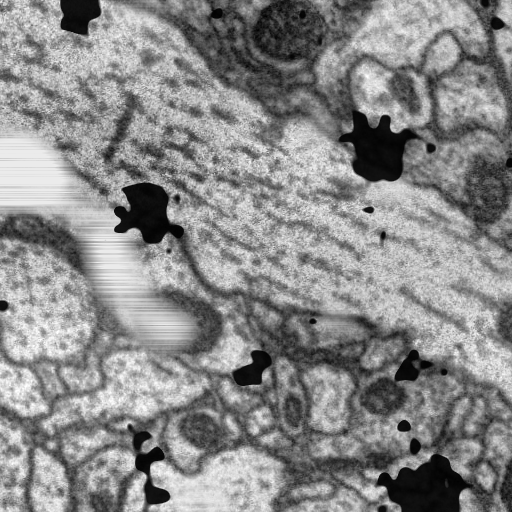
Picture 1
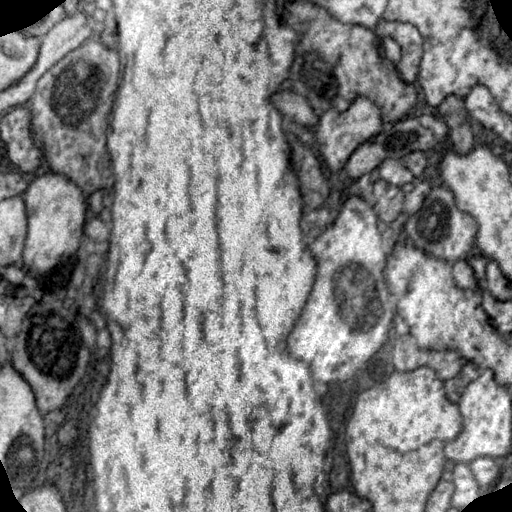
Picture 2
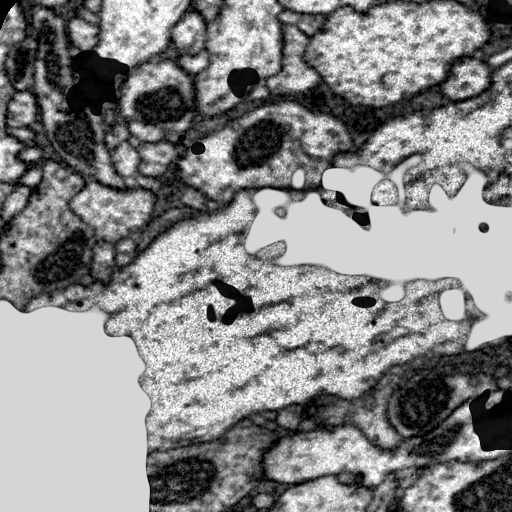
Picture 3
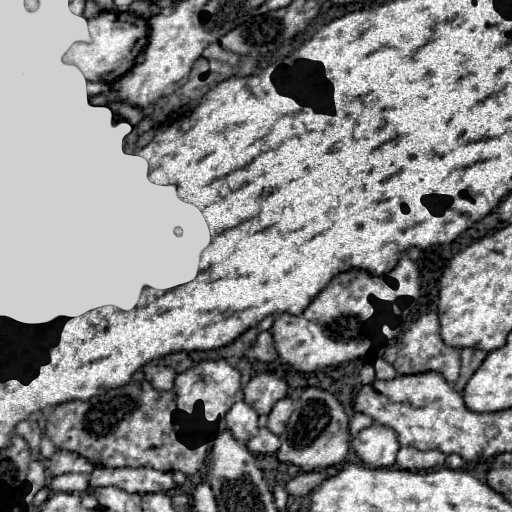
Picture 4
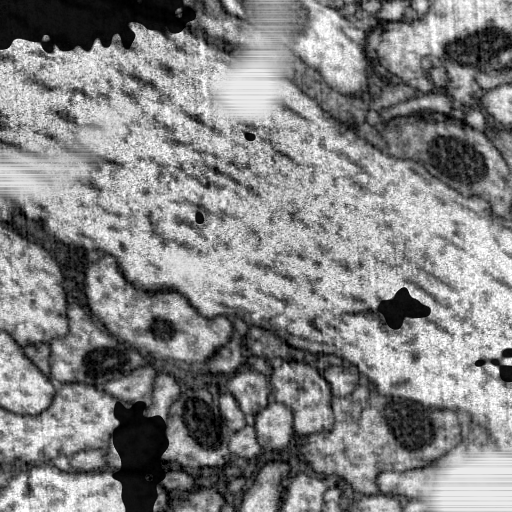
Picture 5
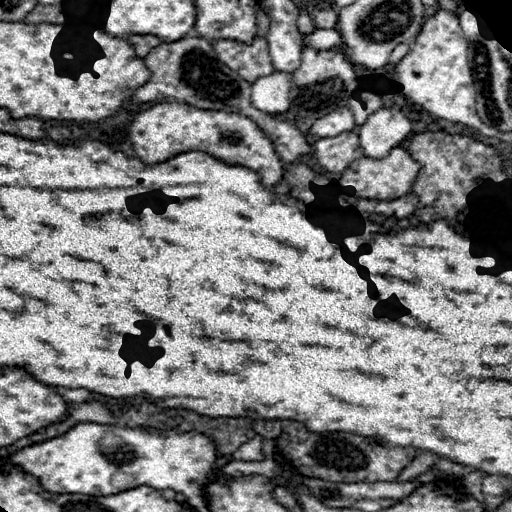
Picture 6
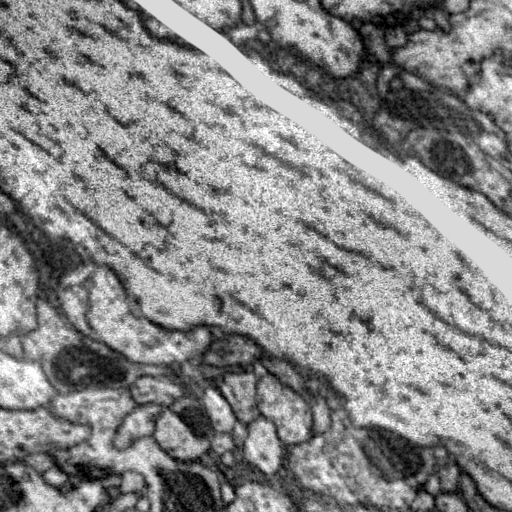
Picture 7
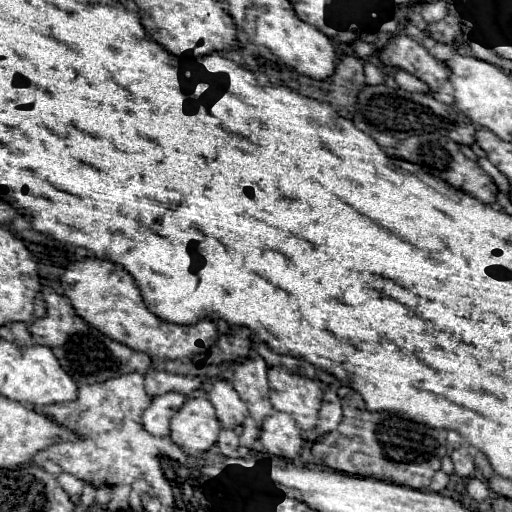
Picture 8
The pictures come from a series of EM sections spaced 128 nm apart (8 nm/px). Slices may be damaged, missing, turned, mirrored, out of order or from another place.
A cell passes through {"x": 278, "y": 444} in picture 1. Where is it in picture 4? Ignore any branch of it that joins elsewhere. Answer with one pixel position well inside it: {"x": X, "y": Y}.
{"x": 264, "y": 443}

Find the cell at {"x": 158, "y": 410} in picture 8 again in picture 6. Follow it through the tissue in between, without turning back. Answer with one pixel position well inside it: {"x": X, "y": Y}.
{"x": 284, "y": 35}

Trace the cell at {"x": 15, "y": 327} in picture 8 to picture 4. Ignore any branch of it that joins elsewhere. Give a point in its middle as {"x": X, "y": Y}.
{"x": 471, "y": 358}

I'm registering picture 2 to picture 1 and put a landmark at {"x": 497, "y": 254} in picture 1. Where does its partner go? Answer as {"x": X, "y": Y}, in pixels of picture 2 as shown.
{"x": 139, "y": 45}

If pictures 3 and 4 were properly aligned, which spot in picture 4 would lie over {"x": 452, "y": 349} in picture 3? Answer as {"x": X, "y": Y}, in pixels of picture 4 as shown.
{"x": 310, "y": 46}

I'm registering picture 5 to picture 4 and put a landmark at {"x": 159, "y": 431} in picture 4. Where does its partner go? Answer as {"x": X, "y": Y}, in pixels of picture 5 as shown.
{"x": 352, "y": 431}

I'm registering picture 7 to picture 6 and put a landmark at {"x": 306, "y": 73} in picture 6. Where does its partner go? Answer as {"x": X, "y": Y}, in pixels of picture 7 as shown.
{"x": 167, "y": 428}

